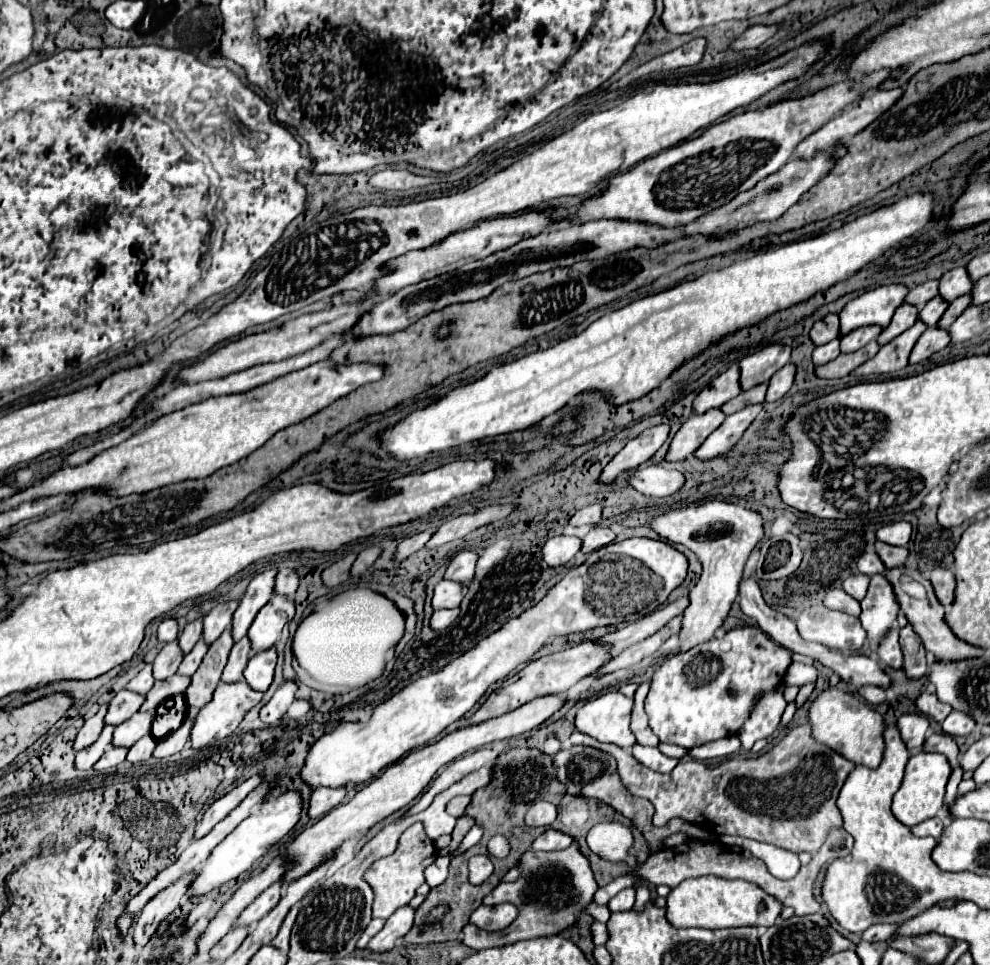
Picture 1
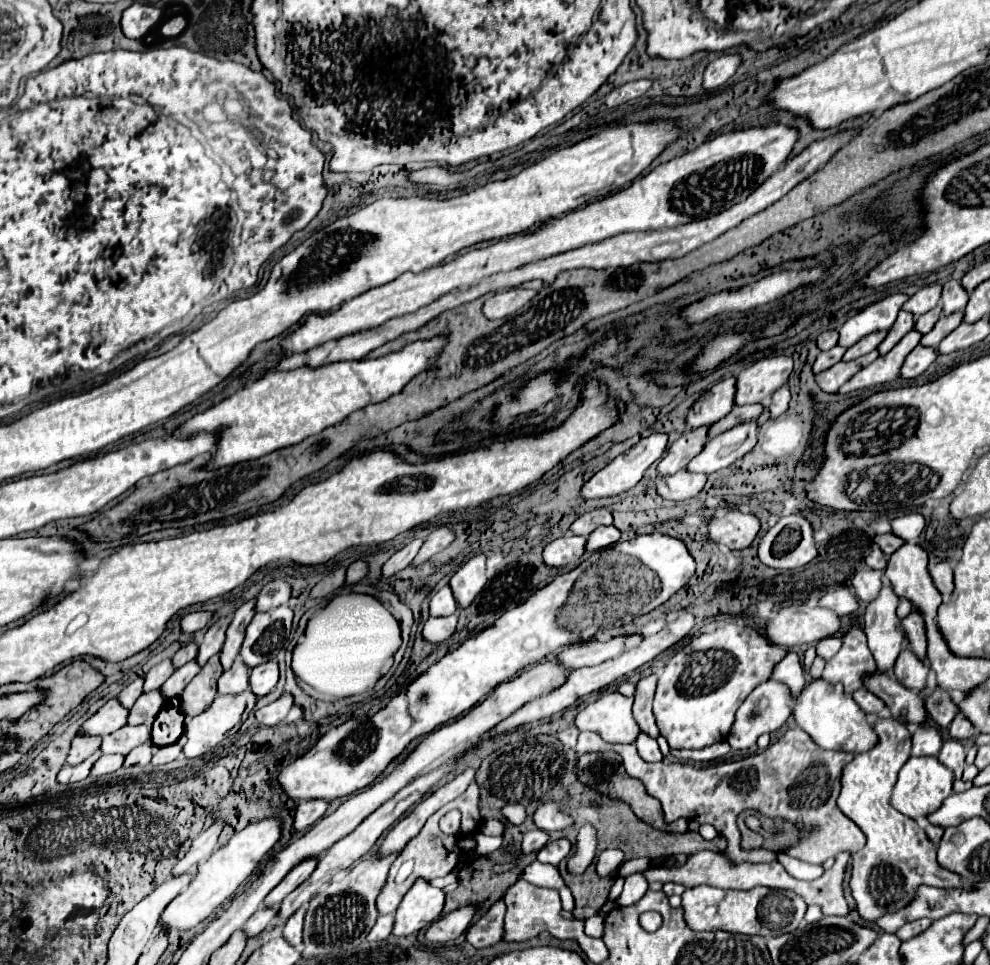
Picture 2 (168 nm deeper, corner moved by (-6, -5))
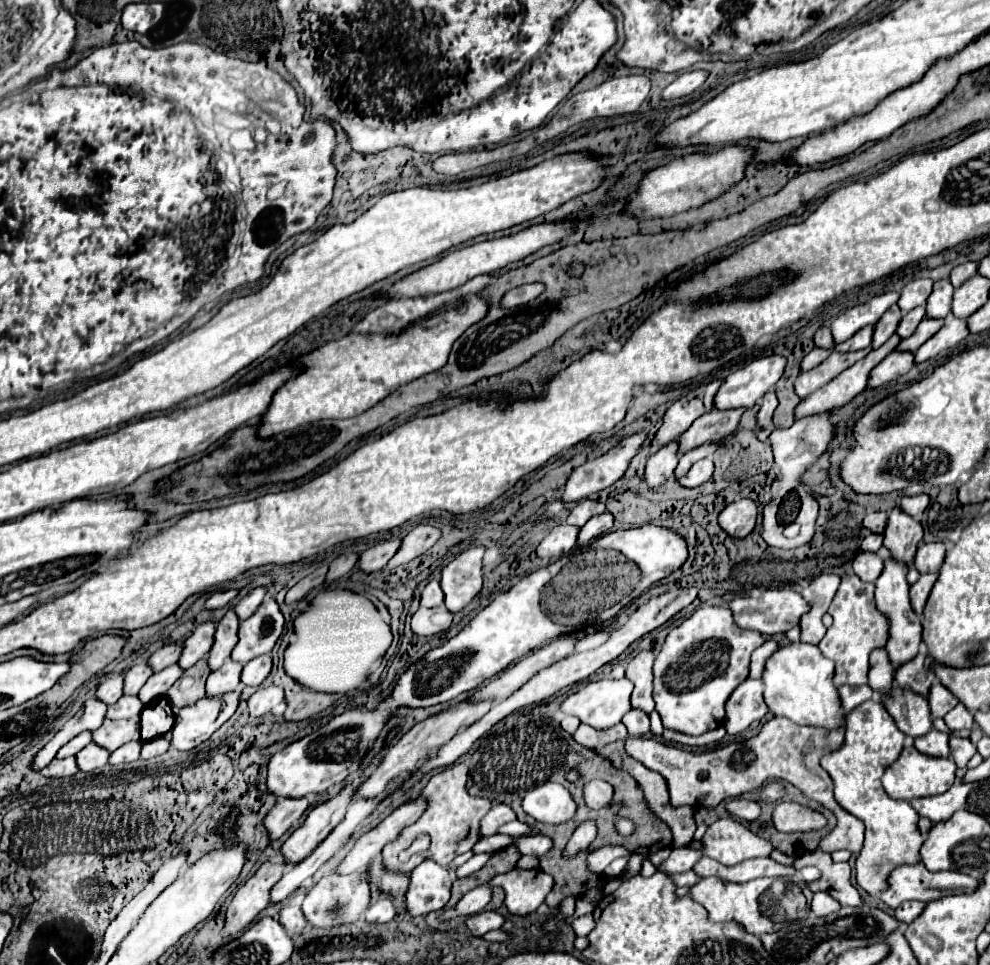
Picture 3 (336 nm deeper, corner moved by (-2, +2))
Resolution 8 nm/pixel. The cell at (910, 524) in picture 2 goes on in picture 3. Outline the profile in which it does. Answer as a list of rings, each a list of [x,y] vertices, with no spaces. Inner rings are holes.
[[[921,493],[921,495],[915,495],[915,497],[903,497],[899,505],[901,505],[901,509],[905,509],[905,513],[909,513],[911,517],[921,519],[923,511],[925,511],[927,505],[929,505],[929,495]]]

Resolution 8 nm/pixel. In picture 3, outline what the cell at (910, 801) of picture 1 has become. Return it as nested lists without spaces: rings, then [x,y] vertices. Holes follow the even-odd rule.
[[[905,739],[905,747],[901,751],[901,755],[897,757],[897,761],[893,761],[885,773],[881,775],[881,783],[883,789],[887,791],[889,797],[893,799],[905,799],[911,801],[915,797],[929,797],[929,795],[941,795],[945,793],[955,781],[955,765],[953,759],[933,759],[933,757],[925,757],[923,753],[919,753],[911,739]]]

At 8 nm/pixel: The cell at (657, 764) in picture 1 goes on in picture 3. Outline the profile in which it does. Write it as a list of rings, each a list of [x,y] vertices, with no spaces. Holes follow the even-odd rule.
[[[631,709],[625,717],[623,723],[631,735],[645,735],[649,733],[649,715],[641,709]]]

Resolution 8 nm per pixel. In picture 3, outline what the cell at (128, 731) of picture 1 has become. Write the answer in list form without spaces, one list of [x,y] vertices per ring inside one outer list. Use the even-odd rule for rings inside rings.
[[[103,721],[99,729],[93,731],[93,743],[107,751],[115,751],[123,743],[139,737],[139,723],[129,721]]]

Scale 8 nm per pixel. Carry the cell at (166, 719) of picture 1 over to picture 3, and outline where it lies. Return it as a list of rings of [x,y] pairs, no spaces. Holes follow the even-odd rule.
[[[155,699],[151,701],[143,711],[141,711],[141,739],[143,741],[151,741],[159,735],[165,735],[175,721],[175,713],[171,711],[169,701],[163,699]]]

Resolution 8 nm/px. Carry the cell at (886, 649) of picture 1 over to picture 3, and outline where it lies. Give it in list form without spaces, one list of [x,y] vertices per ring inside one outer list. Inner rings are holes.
[[[917,655],[915,659],[911,659],[909,663],[901,665],[895,671],[895,681],[901,689],[905,691],[913,691],[919,693],[923,697],[927,697],[933,681],[935,681],[935,673],[925,669],[925,657]]]

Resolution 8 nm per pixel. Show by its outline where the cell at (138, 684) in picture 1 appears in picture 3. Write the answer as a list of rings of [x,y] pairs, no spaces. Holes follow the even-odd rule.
[[[113,675],[113,677],[105,679],[105,681],[97,687],[95,697],[97,697],[99,701],[107,703],[107,705],[113,705],[113,703],[123,695],[121,689],[123,689],[123,677],[121,677],[121,675]]]

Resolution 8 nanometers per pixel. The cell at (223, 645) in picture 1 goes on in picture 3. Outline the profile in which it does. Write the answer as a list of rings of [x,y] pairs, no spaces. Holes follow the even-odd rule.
[[[207,659],[197,661],[193,667],[183,671],[183,675],[173,683],[173,687],[167,693],[167,699],[171,707],[181,709],[183,705],[193,705],[201,697],[205,697],[205,681],[211,673]]]

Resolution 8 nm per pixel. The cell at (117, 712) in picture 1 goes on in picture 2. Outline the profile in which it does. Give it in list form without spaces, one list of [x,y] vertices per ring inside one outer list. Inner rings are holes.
[[[111,698],[103,708],[99,708],[97,714],[93,714],[83,726],[81,726],[81,734],[97,734],[97,736],[107,736],[119,728],[123,728],[127,724],[127,716],[129,710],[125,710],[125,706],[121,706],[121,702],[117,698]]]

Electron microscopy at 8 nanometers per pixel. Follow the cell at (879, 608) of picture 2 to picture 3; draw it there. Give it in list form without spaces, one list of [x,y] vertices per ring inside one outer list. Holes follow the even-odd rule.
[[[877,649],[877,653],[873,653],[871,657],[869,687],[875,689],[879,695],[889,695],[893,689],[893,665],[887,659],[885,649]]]

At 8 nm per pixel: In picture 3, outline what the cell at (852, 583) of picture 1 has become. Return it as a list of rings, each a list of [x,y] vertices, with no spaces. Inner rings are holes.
[[[859,551],[853,559],[853,571],[863,579],[863,581],[875,581],[881,575],[883,569],[883,557],[879,553],[871,551]]]

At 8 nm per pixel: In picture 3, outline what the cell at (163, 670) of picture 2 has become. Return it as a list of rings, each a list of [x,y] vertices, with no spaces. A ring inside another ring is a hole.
[[[141,663],[141,665],[133,665],[127,673],[125,673],[125,685],[123,685],[123,693],[125,695],[137,695],[139,689],[145,685],[147,677],[153,675],[153,671]]]

